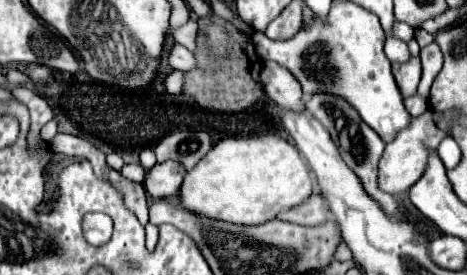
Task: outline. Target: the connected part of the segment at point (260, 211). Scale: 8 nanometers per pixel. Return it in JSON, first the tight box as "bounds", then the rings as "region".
{"bounds":[180,133,314,225],"region":[[[276,133],[252,137],[226,137],[218,141],[198,165],[186,173],[180,187],[182,205],[210,219],[238,225],[262,225],[304,203],[314,187],[314,177],[298,149]]]}

